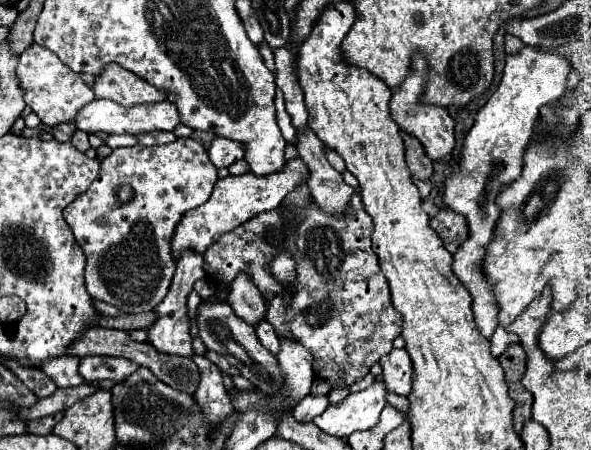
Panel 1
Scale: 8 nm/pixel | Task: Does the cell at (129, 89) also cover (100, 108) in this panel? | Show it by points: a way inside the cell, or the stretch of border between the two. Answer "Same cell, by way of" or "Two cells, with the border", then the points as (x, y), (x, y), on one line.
Two cells, with the border (96, 98), (108, 99), (128, 108), (147, 103), (160, 103), (167, 99)

